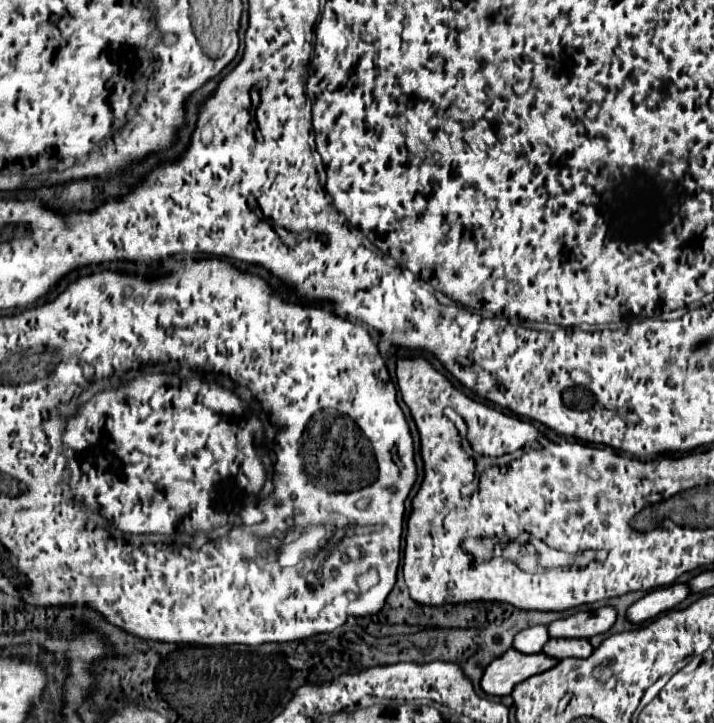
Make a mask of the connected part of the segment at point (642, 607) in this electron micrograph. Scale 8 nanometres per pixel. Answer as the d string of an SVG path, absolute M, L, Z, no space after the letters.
M671 584L665 588L657 588L649 594L645 594L641 600L637 600L629 610L627 610L627 618L635 624L643 622L643 620L651 620L671 608L675 608L679 602L683 602L689 594L689 586L687 584Z

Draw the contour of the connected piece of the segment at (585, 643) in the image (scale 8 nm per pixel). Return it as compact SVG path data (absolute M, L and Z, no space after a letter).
M551 638L545 646L543 652L563 660L563 658L589 658L593 652L593 646L589 640L583 638Z

